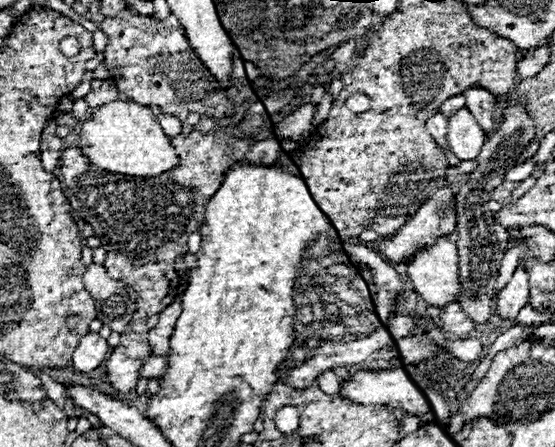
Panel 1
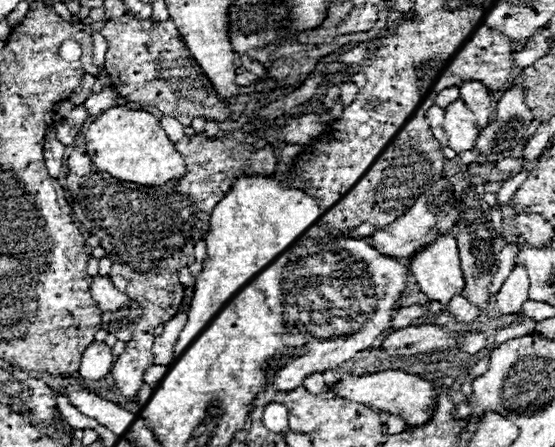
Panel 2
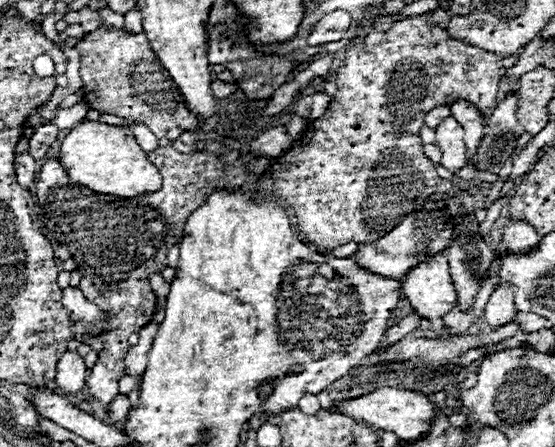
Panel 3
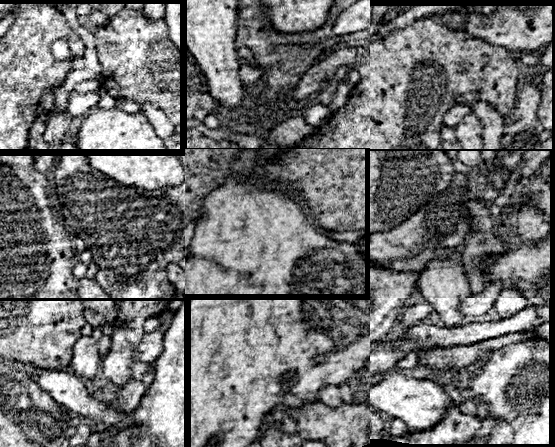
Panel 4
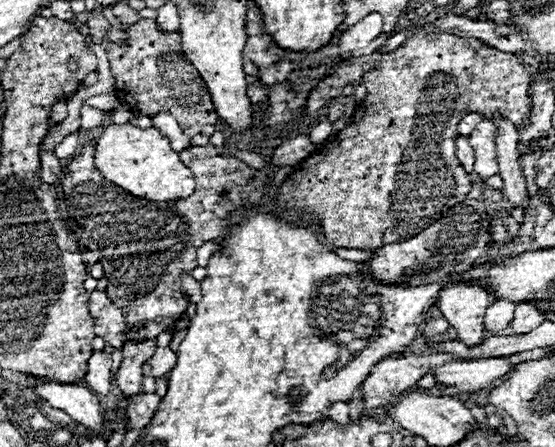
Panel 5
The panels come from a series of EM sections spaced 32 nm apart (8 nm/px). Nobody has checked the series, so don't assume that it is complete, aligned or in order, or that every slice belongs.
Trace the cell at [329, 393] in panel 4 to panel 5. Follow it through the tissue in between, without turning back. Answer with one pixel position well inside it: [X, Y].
[341, 413]

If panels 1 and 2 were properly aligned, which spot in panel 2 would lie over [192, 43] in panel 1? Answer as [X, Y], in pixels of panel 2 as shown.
[191, 49]

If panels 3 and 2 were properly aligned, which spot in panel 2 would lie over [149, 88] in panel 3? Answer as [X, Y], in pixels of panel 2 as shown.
[176, 75]

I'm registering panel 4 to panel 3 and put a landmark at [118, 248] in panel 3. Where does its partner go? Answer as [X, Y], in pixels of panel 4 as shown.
[136, 239]

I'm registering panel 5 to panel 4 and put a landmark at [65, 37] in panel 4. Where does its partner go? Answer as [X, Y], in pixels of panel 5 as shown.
[77, 52]

